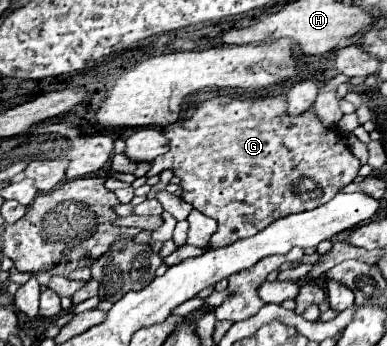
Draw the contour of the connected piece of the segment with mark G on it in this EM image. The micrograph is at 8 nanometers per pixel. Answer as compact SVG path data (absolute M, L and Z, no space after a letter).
M283 96L209 98L199 102L181 124L173 124L171 130L165 128L163 136L169 140L169 152L151 162L147 178L157 176L163 170L173 170L181 180L183 200L219 222L207 248L227 246L235 240L249 238L281 216L307 212L329 202L339 188L355 180L361 168L361 162L349 150L347 138L337 132L337 128L323 126L315 110L297 116L287 114L287 100Z

